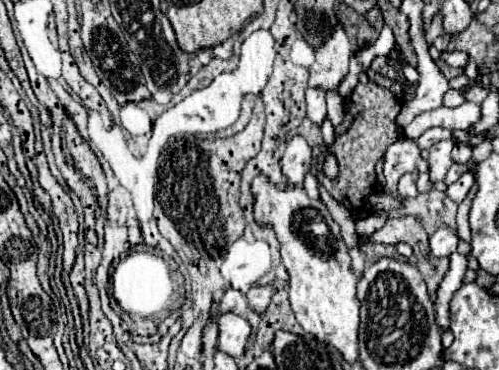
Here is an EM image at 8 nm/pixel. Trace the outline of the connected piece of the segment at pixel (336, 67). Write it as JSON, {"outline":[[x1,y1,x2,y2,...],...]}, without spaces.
{"outline":[[341,25,335,33,315,51,315,63,311,65,309,87,319,87,323,91,337,91,343,77,347,75,351,57,351,45]]}

